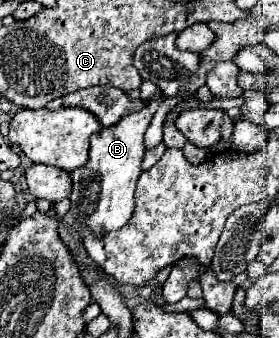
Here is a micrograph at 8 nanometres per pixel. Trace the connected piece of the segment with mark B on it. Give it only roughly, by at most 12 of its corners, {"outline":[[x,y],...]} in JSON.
{"outline":[[160,95],[92,135],[70,173],[66,231],[100,239],[130,221]]}

